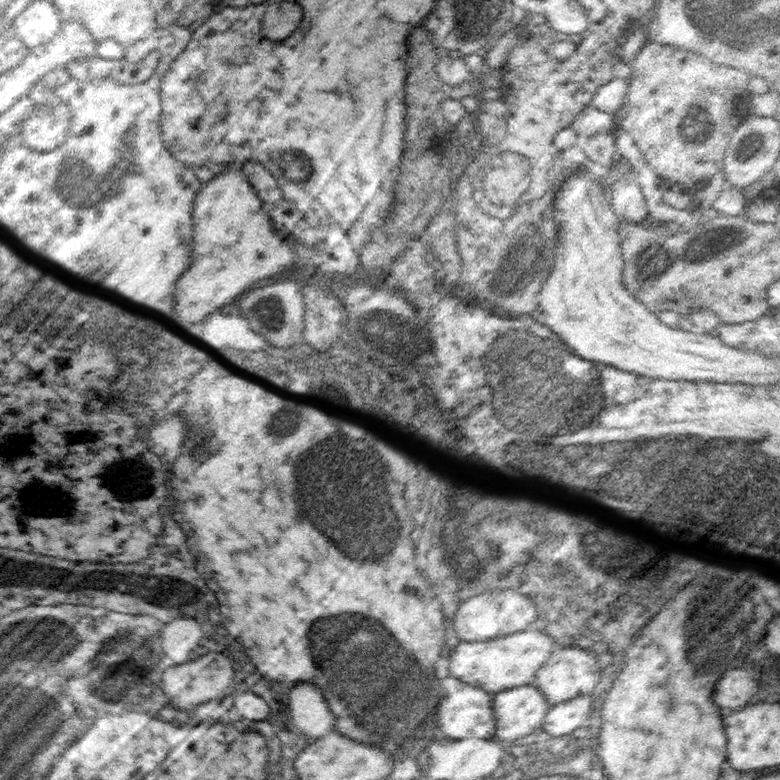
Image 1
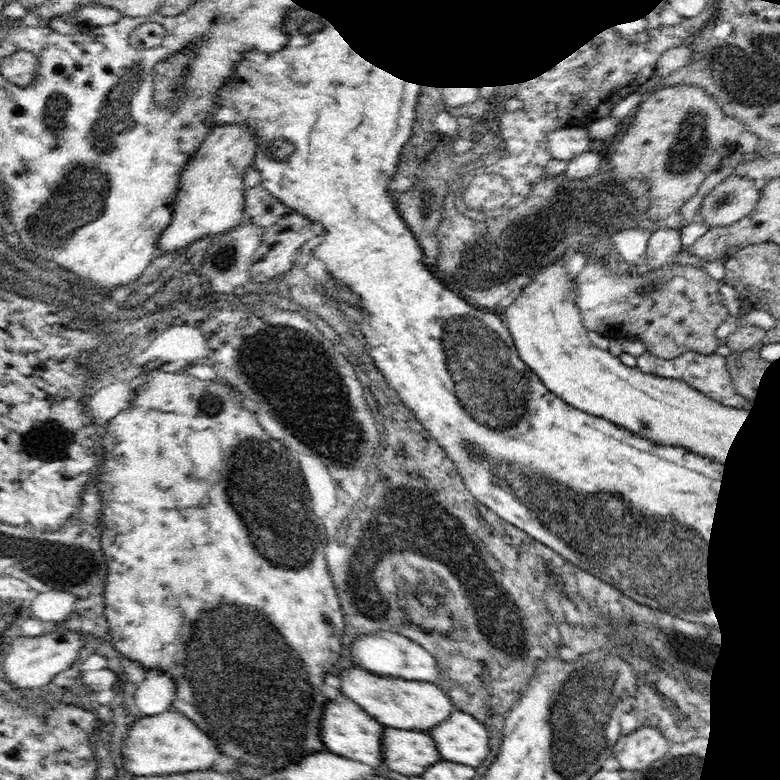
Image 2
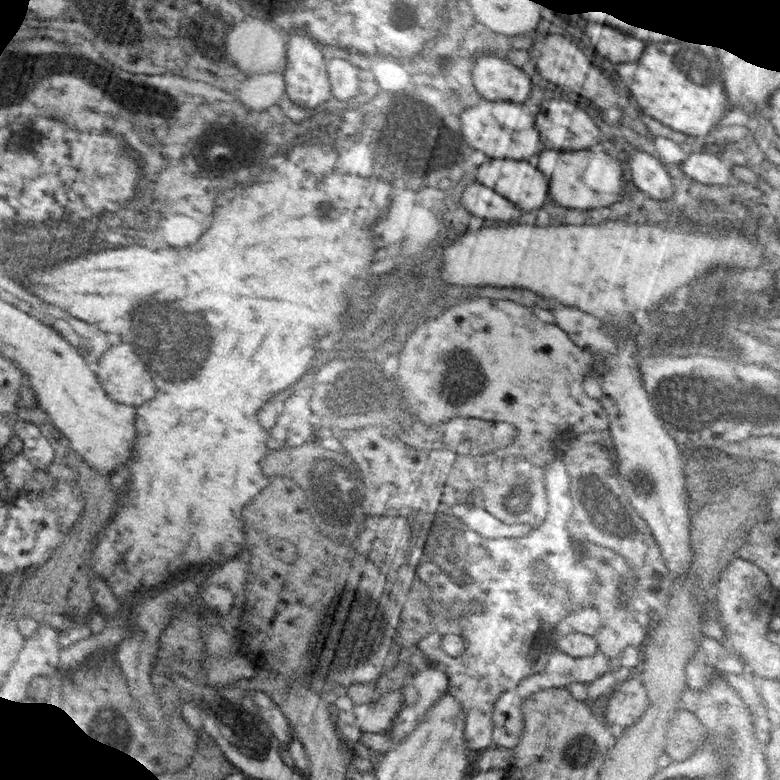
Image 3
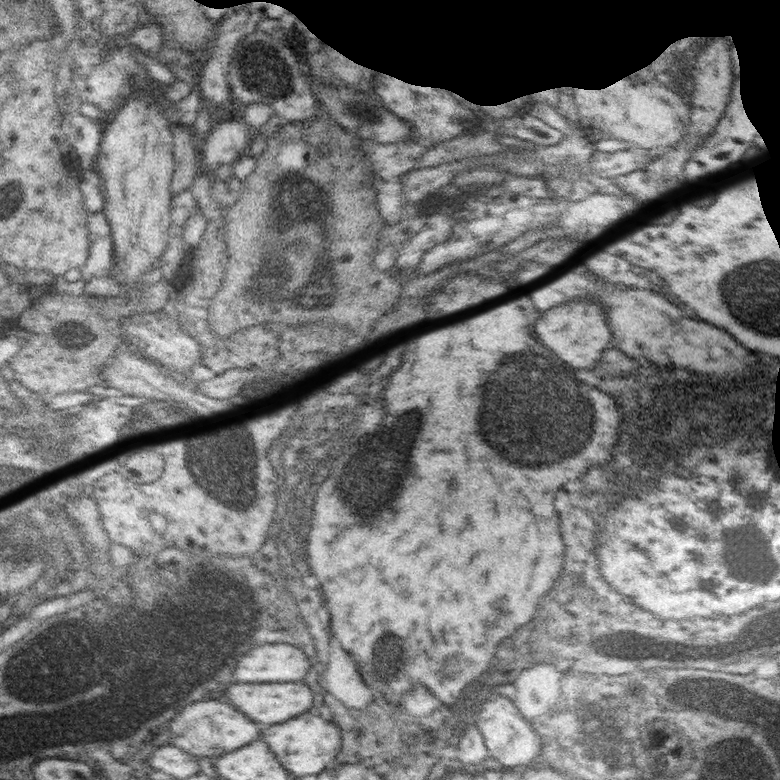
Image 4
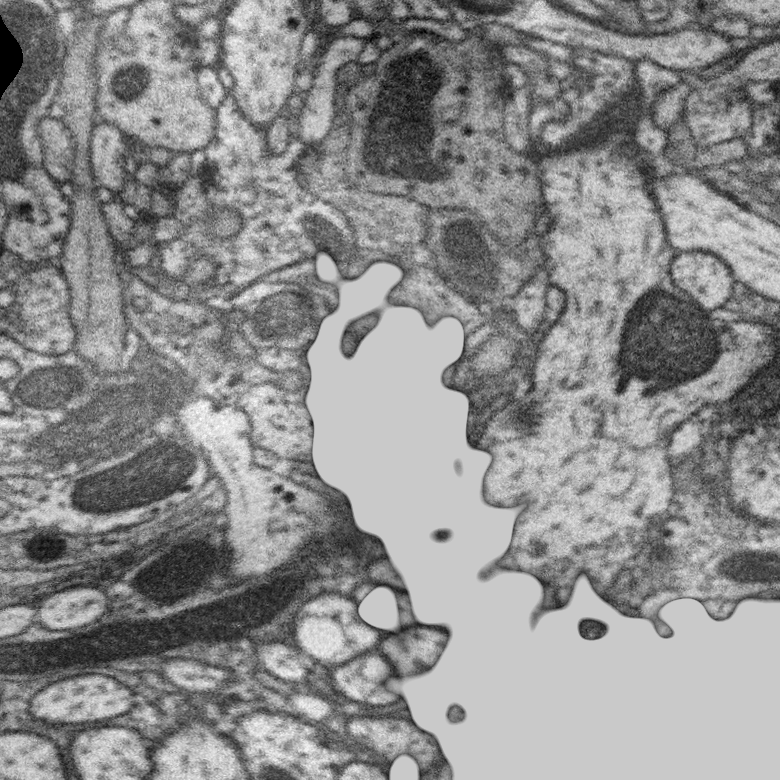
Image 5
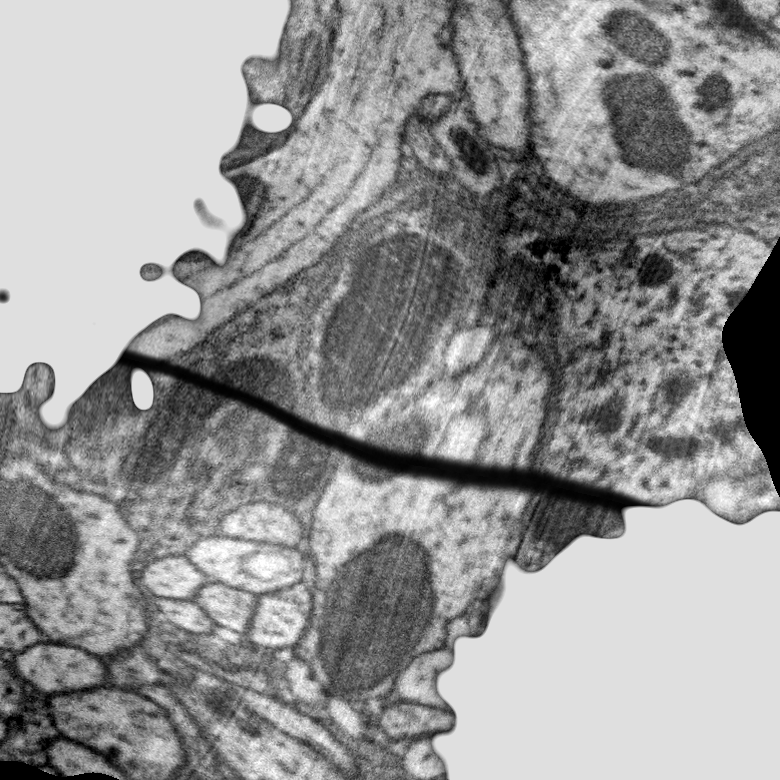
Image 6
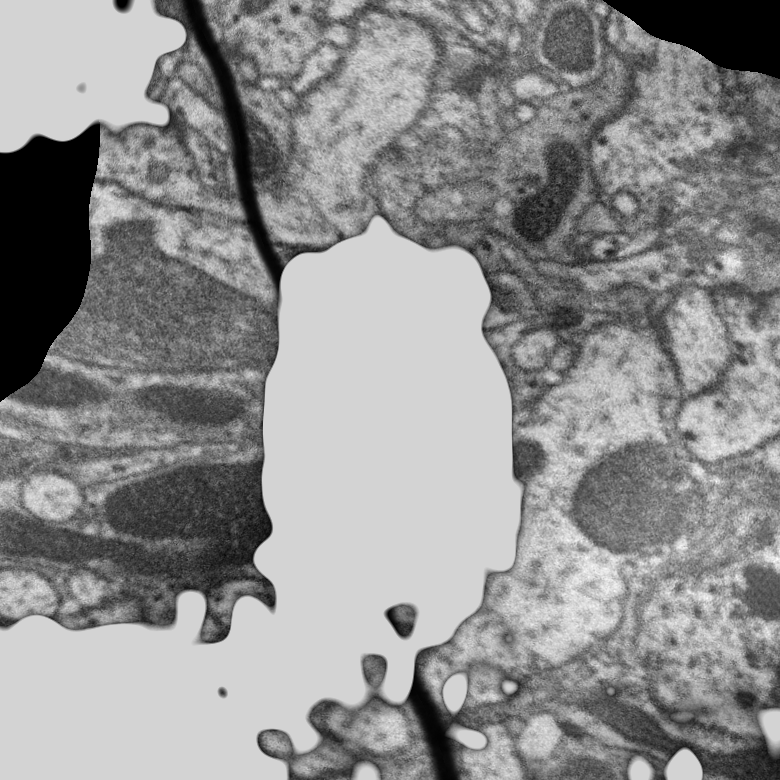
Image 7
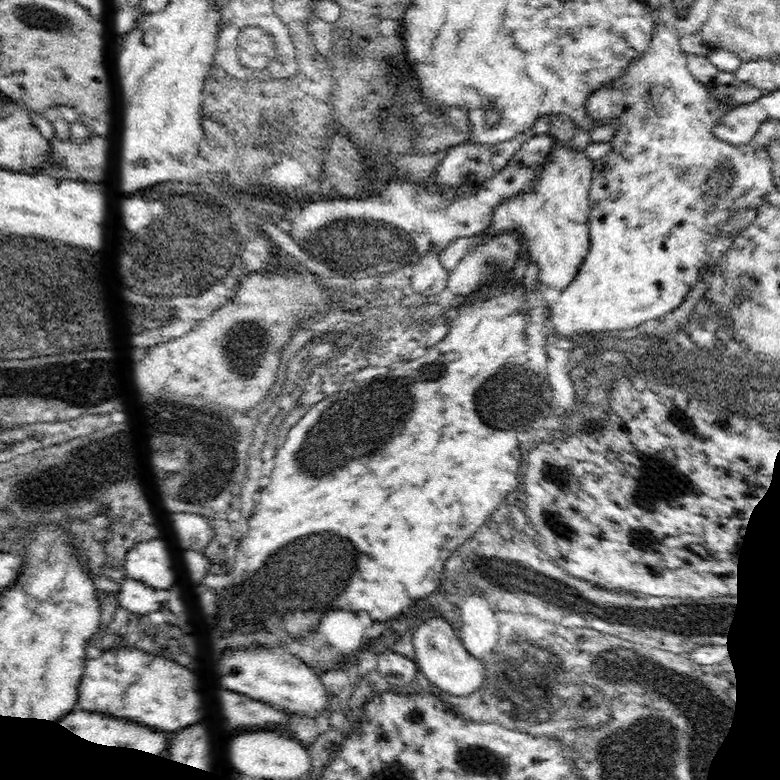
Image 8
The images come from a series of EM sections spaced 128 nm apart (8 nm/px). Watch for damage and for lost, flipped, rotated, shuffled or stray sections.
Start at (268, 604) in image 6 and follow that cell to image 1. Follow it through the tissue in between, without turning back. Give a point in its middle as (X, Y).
(464, 712)

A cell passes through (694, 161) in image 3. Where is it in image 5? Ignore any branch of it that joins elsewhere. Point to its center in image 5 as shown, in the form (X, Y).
(191, 676)

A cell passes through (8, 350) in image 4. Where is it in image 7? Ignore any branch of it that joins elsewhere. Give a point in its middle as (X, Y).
(174, 96)

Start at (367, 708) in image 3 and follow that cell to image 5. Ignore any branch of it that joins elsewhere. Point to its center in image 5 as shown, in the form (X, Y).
(317, 117)

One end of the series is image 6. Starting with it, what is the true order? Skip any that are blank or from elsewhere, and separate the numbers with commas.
6, 2, 1, 8, 7, 4, 5, 3

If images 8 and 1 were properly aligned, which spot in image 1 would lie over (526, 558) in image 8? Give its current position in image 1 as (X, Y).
(140, 568)

